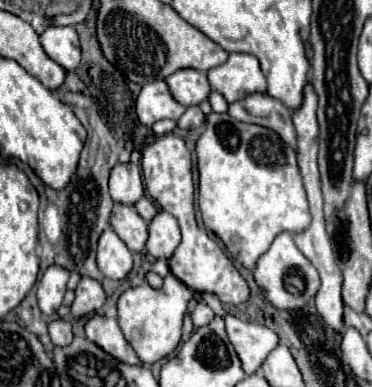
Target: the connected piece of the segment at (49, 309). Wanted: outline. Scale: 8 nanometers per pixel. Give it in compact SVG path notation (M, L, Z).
M49 266L37 286L37 300L39 308L45 316L55 316L57 308L63 302L65 290L67 290L69 270L63 270L63 266Z

